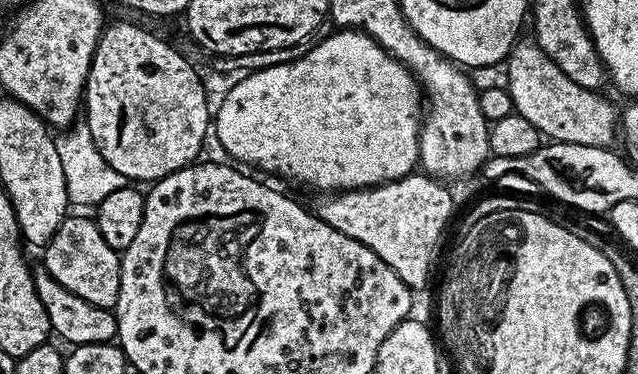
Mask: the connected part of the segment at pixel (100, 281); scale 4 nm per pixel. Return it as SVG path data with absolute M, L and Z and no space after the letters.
M66 216L59 231L51 238L48 245L44 246L44 268L67 291L79 295L92 305L104 309L113 309L117 304L119 283L121 282L121 259L118 250L107 247L103 235L99 235L96 220L85 217Z

